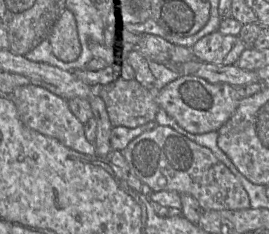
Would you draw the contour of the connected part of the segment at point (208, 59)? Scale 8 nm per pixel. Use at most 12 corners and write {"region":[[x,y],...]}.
{"region":[[216,31],[192,50],[196,60],[233,65],[246,48]]}

